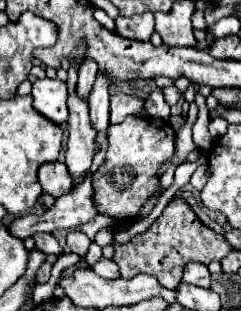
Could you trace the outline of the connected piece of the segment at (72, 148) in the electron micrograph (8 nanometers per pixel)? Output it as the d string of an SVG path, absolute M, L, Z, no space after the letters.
M69 96L69 140L67 140L67 152L65 152L65 164L69 168L71 178L83 180L89 174L93 156L95 156L95 136L97 132L91 126L89 120L89 106L77 96Z

